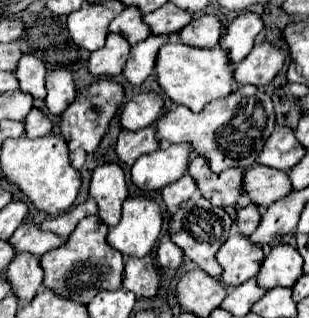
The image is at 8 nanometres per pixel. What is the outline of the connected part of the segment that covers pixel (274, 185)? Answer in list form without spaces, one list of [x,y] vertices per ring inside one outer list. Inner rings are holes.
[[[251,166],[245,172],[245,192],[251,196],[251,200],[263,208],[271,206],[273,202],[285,198],[291,194],[293,186],[289,180],[289,174],[277,168],[267,166]]]

